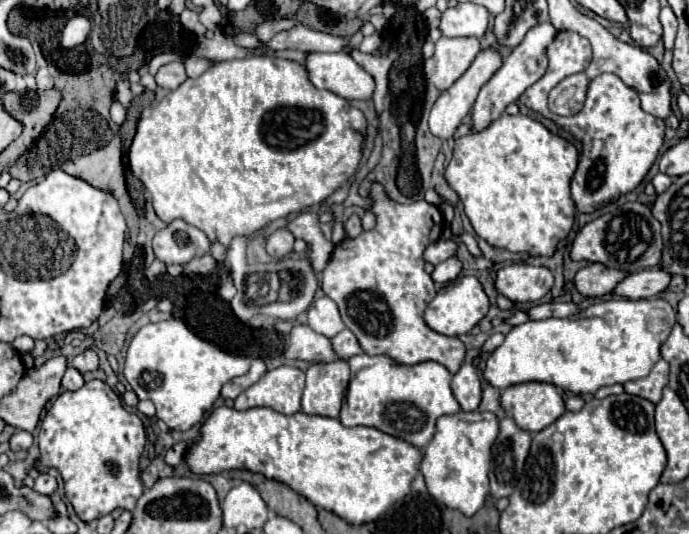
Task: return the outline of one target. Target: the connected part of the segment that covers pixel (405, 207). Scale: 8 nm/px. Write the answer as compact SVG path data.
M372 182L372 214L376 216L376 226L370 232L362 232L354 240L342 240L334 246L328 266L322 272L322 290L328 298L338 304L342 322L352 334L358 338L362 350L370 356L388 356L394 364L420 364L426 360L434 360L446 366L452 374L458 372L464 360L464 344L458 338L450 338L430 330L424 322L424 308L436 296L434 280L424 270L422 252L426 244L440 238L444 230L444 216L438 206L428 204L426 200L414 204L398 204L394 202L380 182Z

